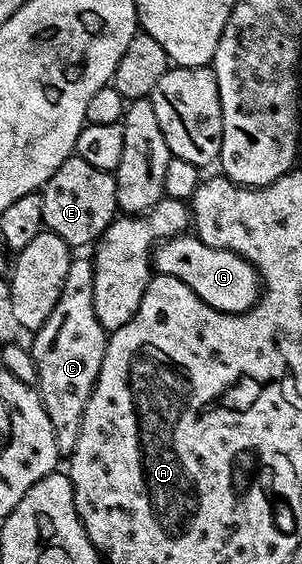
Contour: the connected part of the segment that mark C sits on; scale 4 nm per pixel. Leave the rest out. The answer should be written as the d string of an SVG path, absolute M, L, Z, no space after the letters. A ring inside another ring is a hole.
M74 256L67 267L67 279L59 303L55 303L43 327L32 334L31 352L37 368L37 390L41 393L43 407L47 407L57 451L61 455L72 455L75 443L79 443L83 411L97 382L105 354L107 331L99 319L95 319L94 281L92 260L88 256Z

